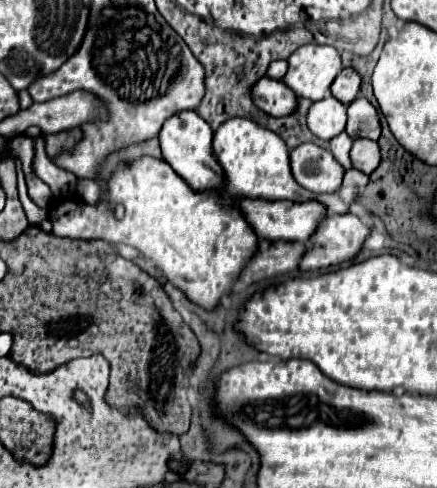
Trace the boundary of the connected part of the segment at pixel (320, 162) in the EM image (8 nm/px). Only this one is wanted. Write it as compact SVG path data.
M301 143L291 151L289 159L295 181L307 191L333 193L341 187L345 171L337 165L331 151L315 143Z

